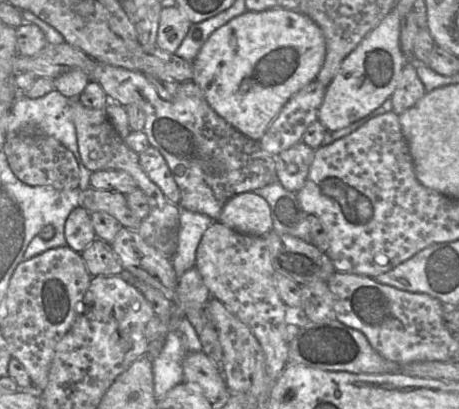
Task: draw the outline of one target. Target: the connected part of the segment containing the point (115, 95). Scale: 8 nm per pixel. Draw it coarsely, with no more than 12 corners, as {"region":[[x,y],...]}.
{"region":[[98,63],[90,80],[136,104],[181,209],[218,221],[233,196],[277,181],[274,156],[199,86],[162,99],[147,77]]}

